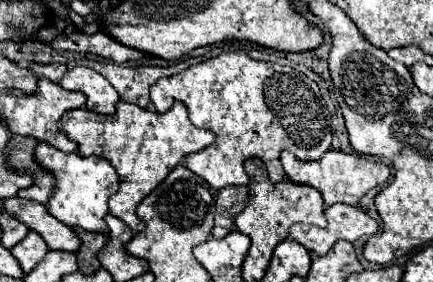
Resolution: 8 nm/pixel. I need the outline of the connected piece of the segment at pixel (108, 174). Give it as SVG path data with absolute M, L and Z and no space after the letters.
M39 142L35 148L35 160L57 178L55 194L45 204L49 214L53 214L57 220L61 220L67 226L81 226L87 232L107 234L107 224L103 220L105 214L109 212L107 202L109 202L109 196L113 196L119 188L119 178L113 164L101 156L83 158L77 152L67 154L43 142Z

